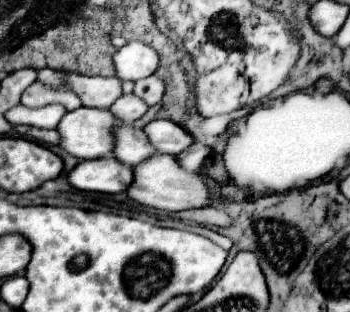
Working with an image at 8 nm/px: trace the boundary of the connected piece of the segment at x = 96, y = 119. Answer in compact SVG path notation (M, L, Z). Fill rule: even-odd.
M86 108L66 112L58 124L62 136L60 148L80 160L94 160L108 156L114 150L114 130L122 120L112 116L110 108Z

